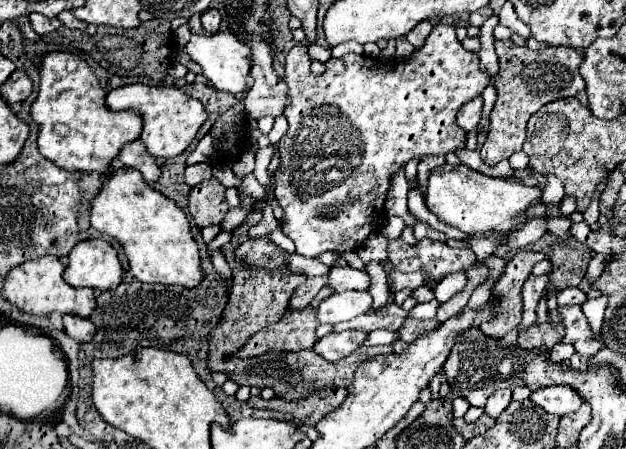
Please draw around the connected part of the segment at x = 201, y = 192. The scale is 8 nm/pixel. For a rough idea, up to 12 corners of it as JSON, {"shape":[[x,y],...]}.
{"shape":[[217,178],[191,188],[199,228],[223,222],[229,206]]}

